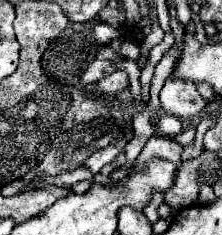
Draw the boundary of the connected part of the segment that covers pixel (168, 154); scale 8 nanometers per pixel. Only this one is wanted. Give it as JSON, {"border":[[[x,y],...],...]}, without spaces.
{"border":[[[151,136],[145,144],[145,148],[141,150],[141,154],[137,156],[137,162],[139,164],[147,164],[153,156],[161,156],[161,158],[167,158],[175,164],[181,162],[181,144],[173,142],[171,138],[163,138],[163,136]]]}

